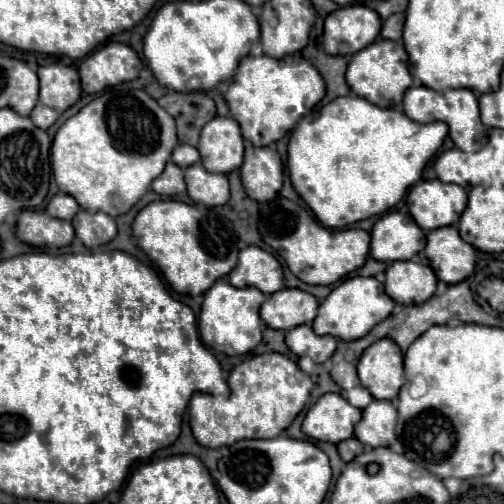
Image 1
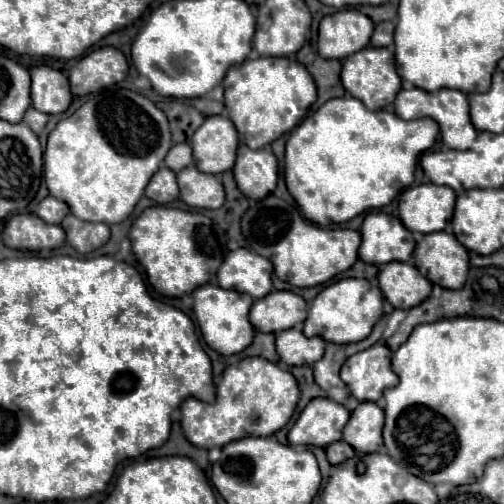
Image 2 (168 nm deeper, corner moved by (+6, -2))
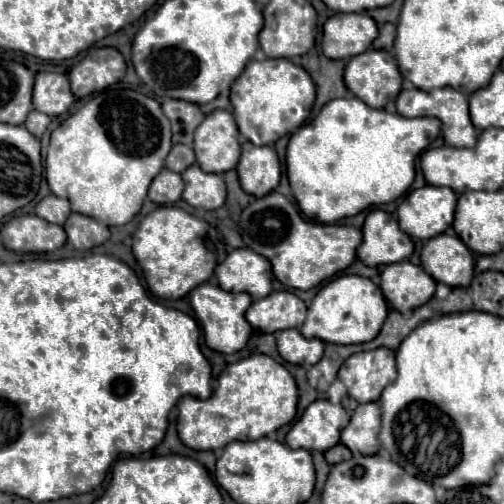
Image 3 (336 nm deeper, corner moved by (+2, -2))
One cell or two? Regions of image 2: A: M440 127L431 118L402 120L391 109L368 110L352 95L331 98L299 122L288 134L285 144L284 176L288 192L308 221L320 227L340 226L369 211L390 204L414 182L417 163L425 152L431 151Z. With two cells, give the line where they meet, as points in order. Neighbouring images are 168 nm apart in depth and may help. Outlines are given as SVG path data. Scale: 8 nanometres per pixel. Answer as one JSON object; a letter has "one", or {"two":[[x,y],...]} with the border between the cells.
{"A":"one"}

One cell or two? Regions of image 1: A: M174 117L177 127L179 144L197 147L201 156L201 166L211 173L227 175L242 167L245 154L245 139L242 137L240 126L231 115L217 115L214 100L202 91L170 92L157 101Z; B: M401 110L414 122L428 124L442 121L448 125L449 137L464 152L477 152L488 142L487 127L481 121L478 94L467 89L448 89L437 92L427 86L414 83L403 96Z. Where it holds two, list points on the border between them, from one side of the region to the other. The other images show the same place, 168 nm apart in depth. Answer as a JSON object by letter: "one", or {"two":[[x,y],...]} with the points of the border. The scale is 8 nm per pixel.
{"A":{"two":[[217,115],[212,117],[200,130],[197,146]]},"B":"one"}

